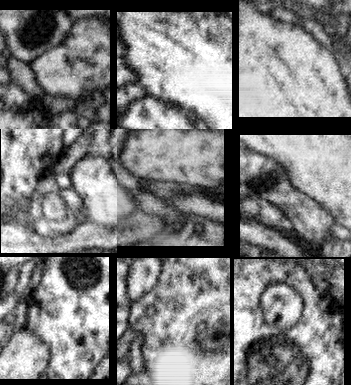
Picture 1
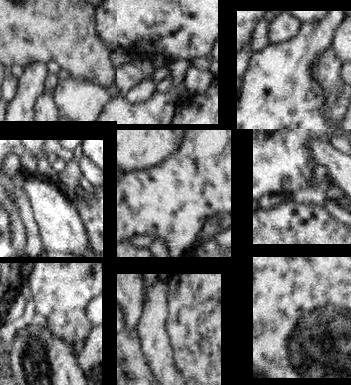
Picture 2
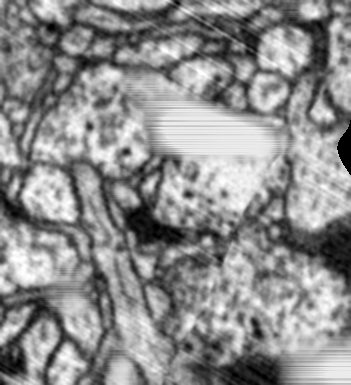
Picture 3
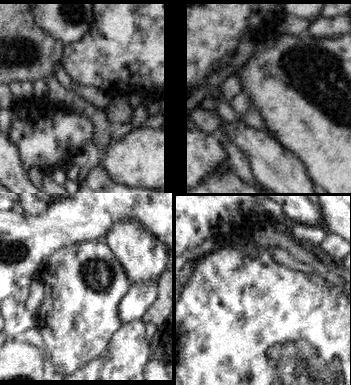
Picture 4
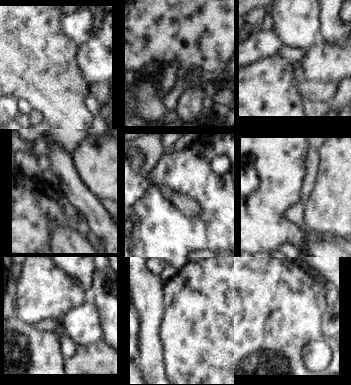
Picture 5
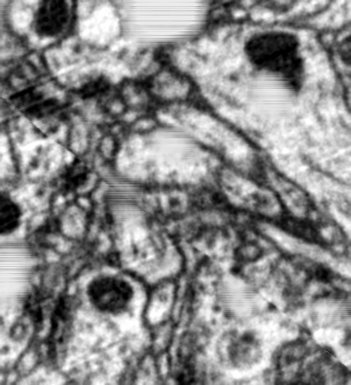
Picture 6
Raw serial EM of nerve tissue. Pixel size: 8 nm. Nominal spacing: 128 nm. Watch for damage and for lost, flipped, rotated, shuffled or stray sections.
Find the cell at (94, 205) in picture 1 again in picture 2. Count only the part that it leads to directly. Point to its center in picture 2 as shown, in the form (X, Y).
(126, 281)

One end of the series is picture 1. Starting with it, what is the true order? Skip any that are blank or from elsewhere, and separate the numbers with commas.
1, 6, 4, 2, 5, 3

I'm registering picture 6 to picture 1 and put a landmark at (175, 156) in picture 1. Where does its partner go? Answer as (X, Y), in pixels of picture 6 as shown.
(186, 166)

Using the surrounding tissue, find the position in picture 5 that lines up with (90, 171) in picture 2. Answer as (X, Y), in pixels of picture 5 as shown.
(89, 185)

